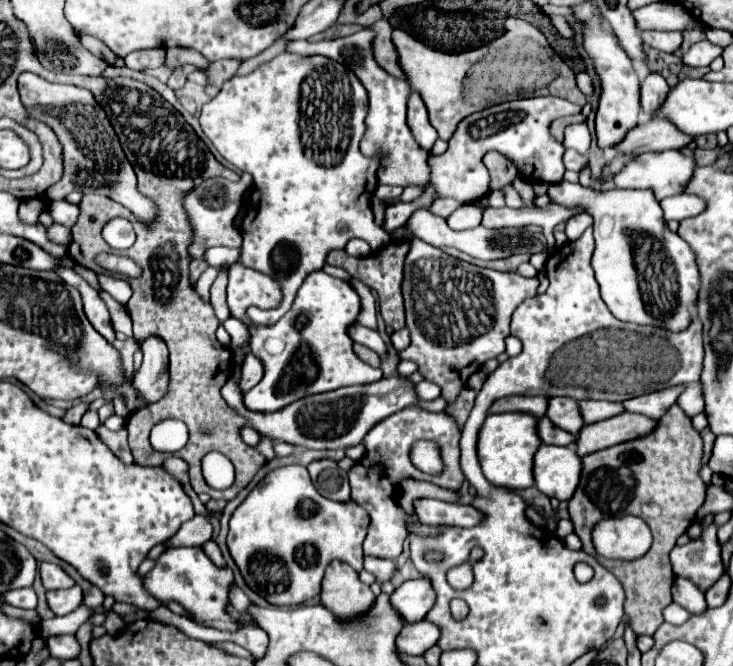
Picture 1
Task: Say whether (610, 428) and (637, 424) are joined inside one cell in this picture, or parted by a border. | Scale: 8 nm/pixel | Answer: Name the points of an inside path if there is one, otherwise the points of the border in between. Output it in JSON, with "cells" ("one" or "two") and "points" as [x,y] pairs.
{"cells":"one","points":[[624,430]]}

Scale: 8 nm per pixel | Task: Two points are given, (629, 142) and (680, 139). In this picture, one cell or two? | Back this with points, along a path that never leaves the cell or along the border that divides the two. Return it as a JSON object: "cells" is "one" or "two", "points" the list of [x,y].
{"cells":"one","points":[[655,138]]}

